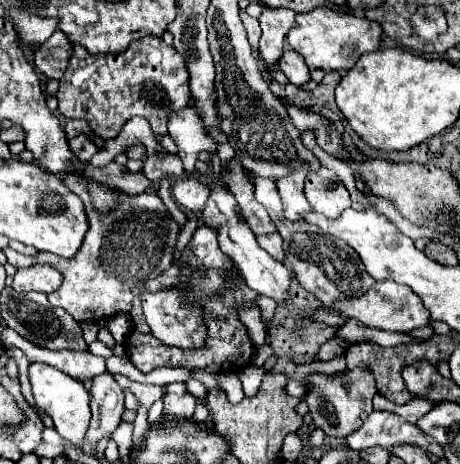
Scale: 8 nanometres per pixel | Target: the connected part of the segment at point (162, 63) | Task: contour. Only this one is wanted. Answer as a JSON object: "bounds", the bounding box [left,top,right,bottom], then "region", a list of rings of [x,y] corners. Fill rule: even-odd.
{"bounds":[55,36,189,142],"region":[[[155,36],[135,40],[135,44],[131,44],[131,48],[127,48],[127,52],[123,54],[91,56],[83,46],[73,46],[73,56],[69,60],[63,80],[59,82],[59,90],[55,96],[59,100],[59,112],[65,118],[87,120],[93,134],[101,136],[103,140],[115,138],[129,118],[143,116],[149,120],[153,134],[159,142],[167,134],[169,116],[189,104],[189,72],[185,68],[183,56],[173,46],[167,46],[161,38],[155,38]],[[75,72],[79,72],[79,78],[81,78],[79,82],[71,82]]]}

